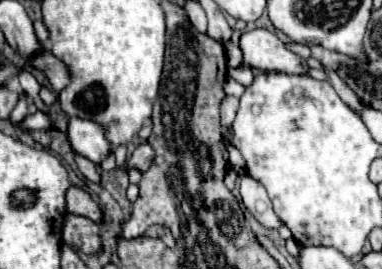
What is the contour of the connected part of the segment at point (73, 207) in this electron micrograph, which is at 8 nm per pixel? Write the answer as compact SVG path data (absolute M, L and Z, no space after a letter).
M71 186L69 192L67 192L67 212L87 216L93 222L103 220L103 210L99 208L99 204L85 190L81 190L79 186Z

